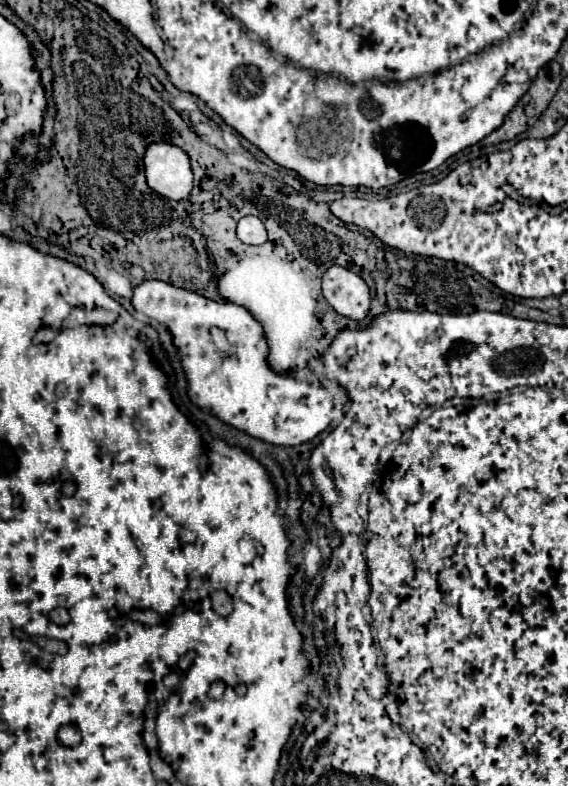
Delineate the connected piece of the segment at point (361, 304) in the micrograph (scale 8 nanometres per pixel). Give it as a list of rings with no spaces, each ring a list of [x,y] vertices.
[[[331,266],[323,274],[323,296],[341,316],[363,320],[371,306],[371,294],[365,280],[343,266]]]

